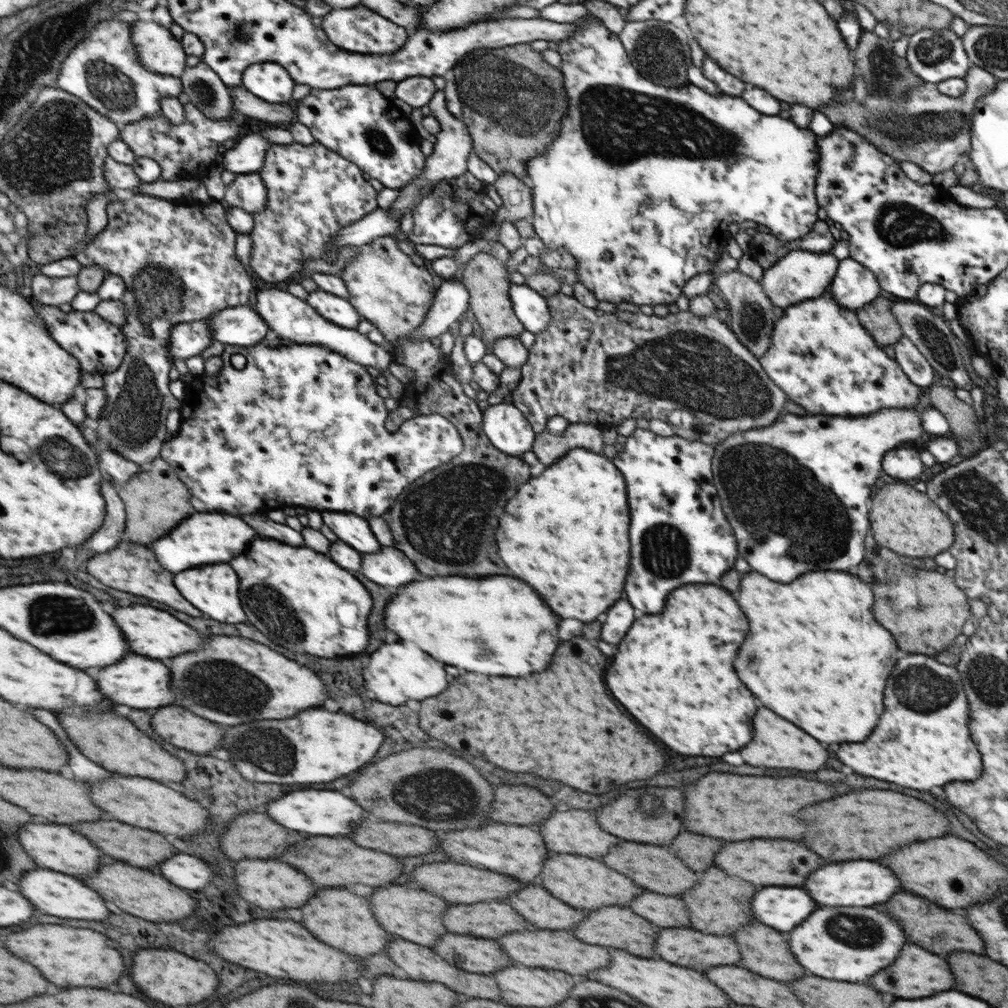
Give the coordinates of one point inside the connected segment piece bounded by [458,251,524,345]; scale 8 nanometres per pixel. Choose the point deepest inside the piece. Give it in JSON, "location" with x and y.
{"location":[486,288]}

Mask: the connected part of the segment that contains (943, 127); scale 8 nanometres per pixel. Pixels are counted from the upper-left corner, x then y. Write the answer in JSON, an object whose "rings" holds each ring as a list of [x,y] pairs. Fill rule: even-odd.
{"rings":[[[970,65],[963,79],[966,89],[958,97],[945,96],[937,84],[923,83],[911,87],[899,99],[866,93],[861,102],[833,102],[827,104],[827,108],[819,108],[819,112],[825,114],[833,127],[859,133],[865,141],[871,142],[896,163],[910,162],[923,172],[934,175],[950,170],[957,157],[972,150],[971,129],[976,102],[993,91],[998,80],[988,70],[975,65]]]}

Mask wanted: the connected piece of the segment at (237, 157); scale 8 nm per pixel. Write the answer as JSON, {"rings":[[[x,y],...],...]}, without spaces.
{"rings":[[[248,134],[234,147],[225,151],[224,168],[237,175],[259,173],[265,167],[268,151],[274,146],[271,140],[261,134]]]}

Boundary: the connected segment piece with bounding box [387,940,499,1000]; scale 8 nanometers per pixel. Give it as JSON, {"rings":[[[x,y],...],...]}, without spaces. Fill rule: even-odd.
{"rings":[[[393,940],[393,944],[389,944],[387,956],[393,964],[397,964],[413,980],[438,982],[444,984],[447,988],[453,988],[453,992],[459,992],[459,994],[465,994],[465,996],[469,994],[473,998],[487,998],[487,1000],[497,1000],[499,998],[497,986],[495,986],[491,976],[477,974],[479,980],[469,980],[469,976],[471,976],[469,972],[457,968],[456,965],[449,964],[443,957],[437,956],[437,953],[433,952],[429,946],[421,948],[419,944],[411,944],[407,940]]]}

